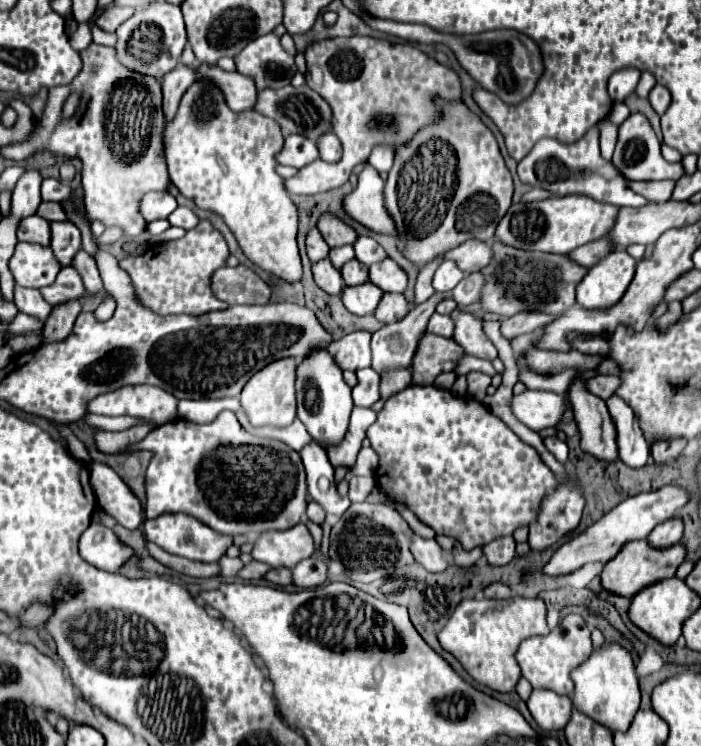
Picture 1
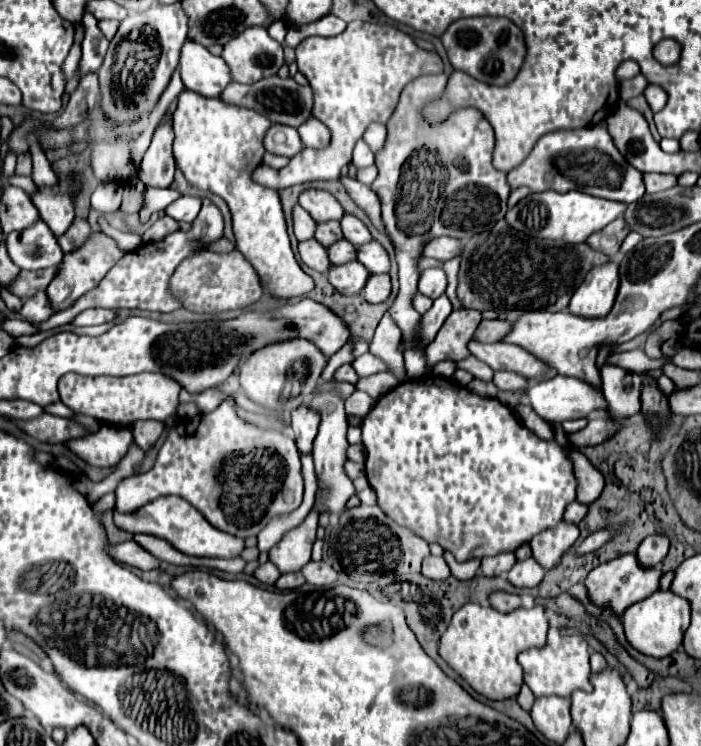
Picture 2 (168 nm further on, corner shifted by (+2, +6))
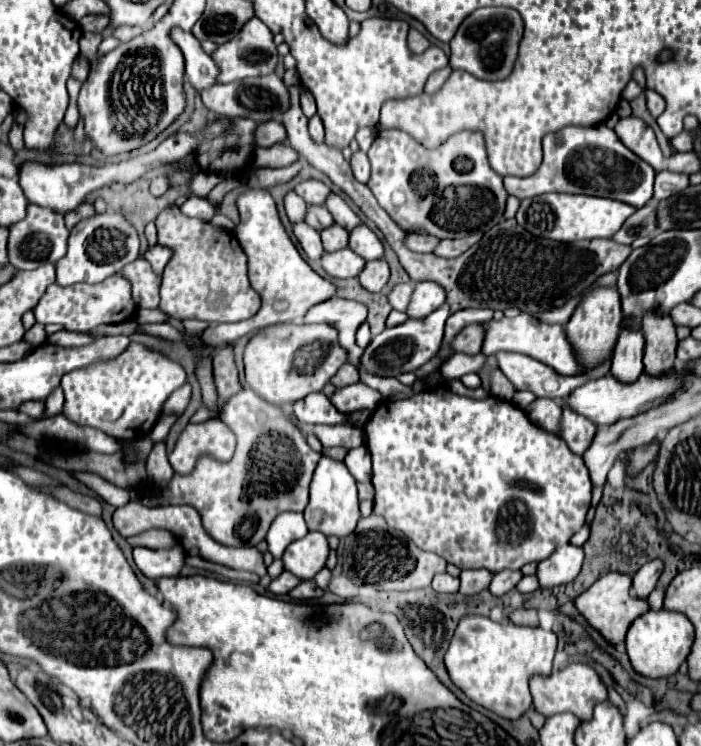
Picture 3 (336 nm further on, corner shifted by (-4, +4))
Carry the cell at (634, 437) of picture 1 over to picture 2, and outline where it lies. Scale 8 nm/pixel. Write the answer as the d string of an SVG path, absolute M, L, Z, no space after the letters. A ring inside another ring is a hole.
M604 364L600 372L602 372L604 398L608 402L608 412L616 420L624 420L638 414L642 376L614 364Z

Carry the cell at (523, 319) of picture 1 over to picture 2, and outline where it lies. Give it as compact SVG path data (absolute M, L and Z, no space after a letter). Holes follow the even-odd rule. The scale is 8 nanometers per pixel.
M482 320L478 324L478 330L474 332L474 340L482 342L498 342L502 336L510 332L510 322L508 320Z

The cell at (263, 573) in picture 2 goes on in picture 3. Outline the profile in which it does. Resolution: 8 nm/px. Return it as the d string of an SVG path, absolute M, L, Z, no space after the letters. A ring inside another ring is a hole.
M284 570L278 578L274 578L274 580L270 582L268 590L270 590L272 594L288 594L298 582L300 582L300 580L298 580L294 574L290 574L290 572Z

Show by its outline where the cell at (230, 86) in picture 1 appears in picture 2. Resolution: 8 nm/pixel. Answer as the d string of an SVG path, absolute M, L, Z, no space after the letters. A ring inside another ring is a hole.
M186 42L180 52L180 76L188 90L208 98L218 98L230 78L230 68L220 56L210 54L198 42Z

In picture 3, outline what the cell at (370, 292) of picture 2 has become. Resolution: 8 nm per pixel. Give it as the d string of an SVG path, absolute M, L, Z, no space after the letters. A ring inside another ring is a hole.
M366 262L364 274L360 274L358 280L368 292L382 292L390 280L388 262Z

